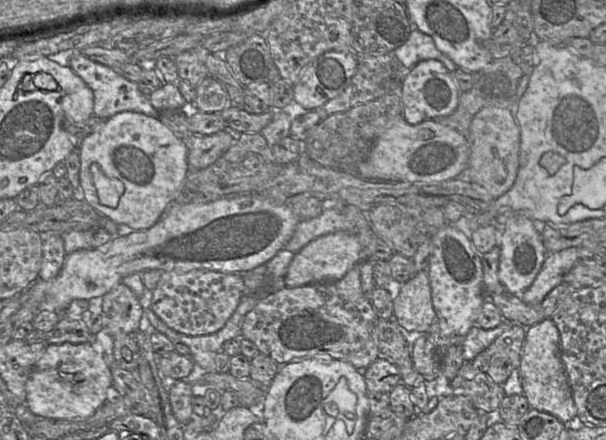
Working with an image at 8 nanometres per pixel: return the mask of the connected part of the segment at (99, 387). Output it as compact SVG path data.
M90 343L47 345L26 382L25 405L36 416L58 420L84 420L106 401L119 397L112 388L112 376L101 354Z

